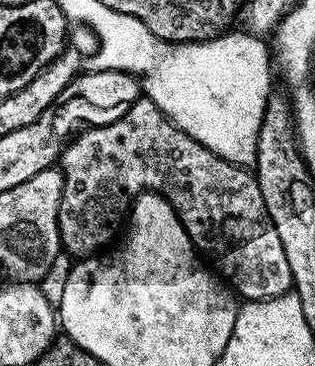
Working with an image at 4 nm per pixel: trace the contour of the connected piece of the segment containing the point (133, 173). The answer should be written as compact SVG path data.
M146 99L134 101L121 119L76 133L63 151L61 172L63 194L59 204L59 239L62 248L72 253L72 258L82 259L106 250L116 240L132 201L143 193L160 193L181 219L196 250L240 298L268 301L292 292L289 262L281 248L277 227L273 227L269 211L265 211L265 199L261 199L261 187L255 181L254 172L221 159L197 143L197 139L185 135L185 131L178 129L153 102Z

